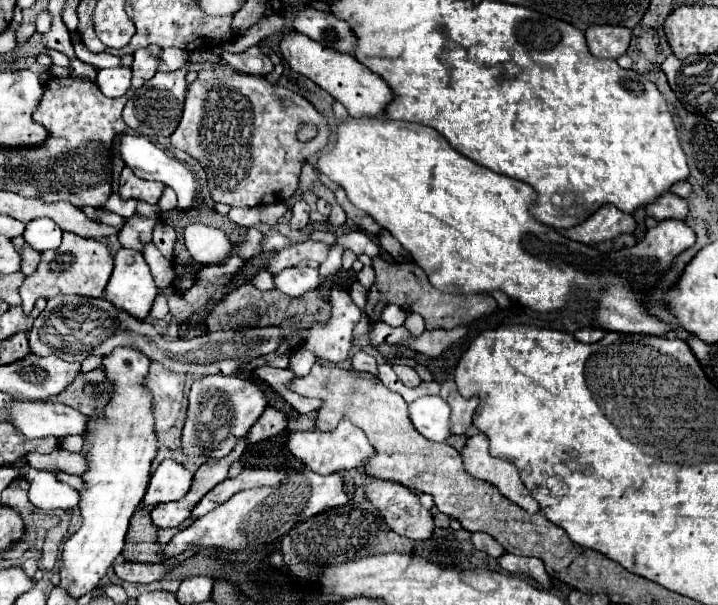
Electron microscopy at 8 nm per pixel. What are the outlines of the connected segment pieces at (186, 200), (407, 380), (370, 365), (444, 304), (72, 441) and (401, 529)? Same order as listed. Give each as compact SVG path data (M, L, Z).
M124 134L122 136L122 142L120 142L120 152L122 152L122 158L126 162L126 166L132 168L132 172L138 176L138 178L144 178L144 180L156 180L156 182L162 182L166 184L168 188L172 188L176 194L178 194L178 208L180 210L190 210L196 206L196 196L198 196L198 178L194 176L192 168L182 164L180 160L176 160L174 156L170 156L166 150L162 150L160 146L156 146L154 142L150 142L146 136L130 136L130 134Z
M394 366L394 372L398 374L398 378L400 378L400 380L404 382L404 386L408 386L408 388L414 388L414 386L420 386L420 384L422 384L420 376L418 376L416 370L410 368L410 366Z
M360 350L360 352L356 352L354 354L354 358L352 358L352 368L354 370L364 370L364 372L370 372L370 374L378 374L378 368L376 368L376 360L370 356L370 354L366 354L364 350Z
M380 256L372 260L372 266L376 270L376 282L368 292L368 304L366 304L366 314L370 318L370 322L378 322L380 320L380 312L388 306L388 304L398 304L402 310L406 312L418 312L428 330L452 330L456 326L469 325L474 320L492 314L496 310L496 300L490 294L444 294L440 290L436 290L426 274L412 262L386 262Z
M66 436L60 440L60 446L70 450L70 452L82 452L84 450L84 438L82 436Z
M366 476L364 494L366 494L366 500L372 502L374 508L384 516L384 522L388 524L388 528L392 528L396 534L406 536L410 540L430 538L430 534L434 530L432 514L420 504L418 494L414 494L410 488L406 488L404 484L394 484L392 480L380 480L380 478Z

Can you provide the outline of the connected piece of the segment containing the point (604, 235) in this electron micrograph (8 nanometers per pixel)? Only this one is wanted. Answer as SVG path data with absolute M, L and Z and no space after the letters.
M606 204L600 210L596 210L584 224L578 224L568 230L558 230L558 232L584 244L598 244L604 240L612 240L620 234L632 234L634 228L636 222L630 214L620 212L612 204Z

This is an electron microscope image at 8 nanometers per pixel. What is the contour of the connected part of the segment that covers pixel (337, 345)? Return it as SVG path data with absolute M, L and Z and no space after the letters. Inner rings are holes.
M334 288L334 310L326 324L314 322L306 330L304 350L312 352L318 360L332 364L344 362L352 348L352 330L360 320L360 308L352 302L350 294Z

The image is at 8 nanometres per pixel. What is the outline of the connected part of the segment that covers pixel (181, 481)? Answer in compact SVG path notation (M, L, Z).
M166 458L158 464L156 472L150 478L148 492L144 496L144 506L156 506L160 502L172 502L180 500L190 484L192 484L192 472L188 472L182 464Z

